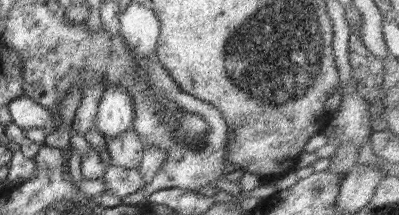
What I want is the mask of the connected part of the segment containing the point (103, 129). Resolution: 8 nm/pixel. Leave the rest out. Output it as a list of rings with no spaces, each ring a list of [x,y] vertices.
[[[109,85],[102,93],[97,112],[97,129],[105,137],[119,137],[133,129],[135,113],[129,93],[119,85]]]

